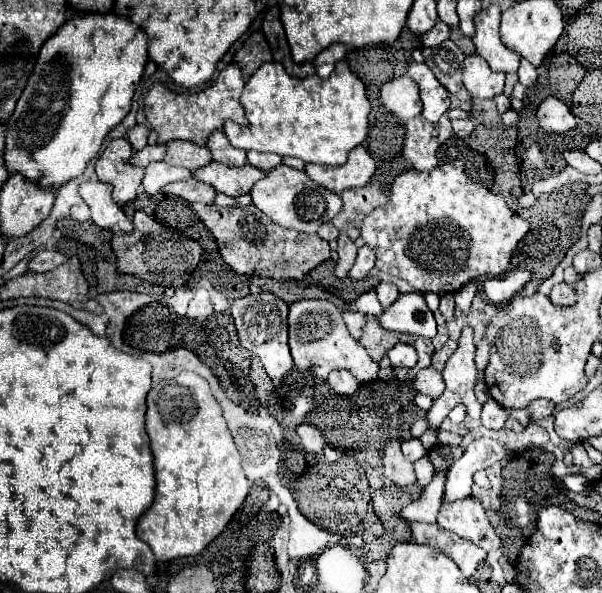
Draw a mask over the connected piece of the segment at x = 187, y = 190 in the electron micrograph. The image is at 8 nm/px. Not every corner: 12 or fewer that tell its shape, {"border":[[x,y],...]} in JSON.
{"border":[[193,178],[167,184],[163,192],[211,204],[215,190]]}

